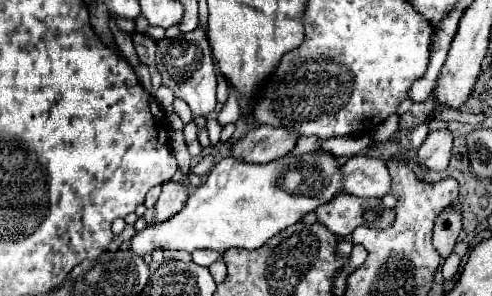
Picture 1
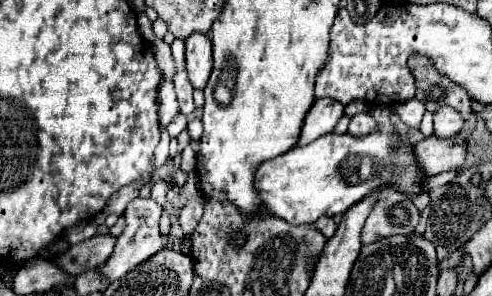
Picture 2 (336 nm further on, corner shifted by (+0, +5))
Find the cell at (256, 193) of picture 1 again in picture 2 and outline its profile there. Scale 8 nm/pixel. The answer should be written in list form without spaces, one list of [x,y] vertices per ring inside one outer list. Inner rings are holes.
[[[375,108],[375,122],[379,124],[379,132],[375,134],[353,138],[331,132],[307,146],[295,146],[259,164],[253,184],[261,200],[261,210],[299,226],[311,224],[321,216],[343,214],[379,186],[397,186],[397,190],[409,196],[419,194],[423,176],[413,164],[413,146],[393,130],[387,112],[377,112]]]

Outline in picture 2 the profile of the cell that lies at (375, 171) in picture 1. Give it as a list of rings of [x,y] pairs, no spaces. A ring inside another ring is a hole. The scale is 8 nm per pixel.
[[[429,136],[413,146],[413,158],[423,176],[459,170],[465,162],[465,140]]]

